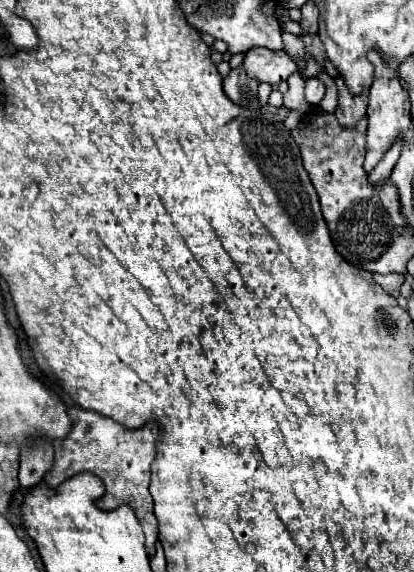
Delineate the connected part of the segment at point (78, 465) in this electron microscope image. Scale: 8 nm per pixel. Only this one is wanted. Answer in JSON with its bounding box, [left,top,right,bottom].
[44,406,158,556]

